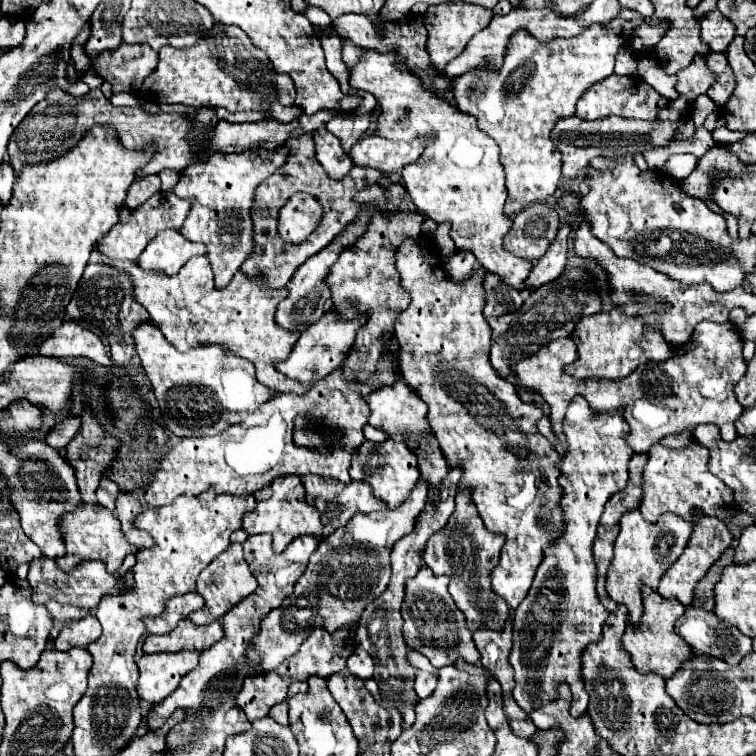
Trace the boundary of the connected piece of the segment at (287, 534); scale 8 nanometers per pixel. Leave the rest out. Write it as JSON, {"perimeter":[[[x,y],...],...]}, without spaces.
{"perimeter":[[[298,476],[276,478],[270,486],[262,488],[262,490],[256,490],[254,498],[258,502],[256,510],[244,516],[242,528],[250,536],[262,534],[262,532],[272,534],[272,550],[276,554],[280,554],[298,536],[314,536],[318,540],[324,540],[324,526],[320,522],[320,512],[316,510],[316,506],[306,502],[306,490],[304,490]]]}

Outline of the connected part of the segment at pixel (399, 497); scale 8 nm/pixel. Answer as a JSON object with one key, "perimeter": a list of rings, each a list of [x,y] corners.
{"perimeter":[[[390,438],[390,440],[382,442],[382,444],[374,444],[374,442],[366,440],[358,448],[356,458],[352,460],[350,476],[352,476],[352,480],[368,482],[372,486],[372,490],[374,490],[374,496],[388,502],[388,506],[392,510],[392,508],[400,506],[410,496],[410,492],[418,484],[420,472],[418,472],[416,456],[404,446],[404,442],[400,442],[396,438]]]}

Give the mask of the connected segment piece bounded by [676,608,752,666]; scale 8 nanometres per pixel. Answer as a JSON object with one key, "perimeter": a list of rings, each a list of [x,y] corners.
{"perimeter":[[[687,608],[676,622],[676,632],[694,652],[716,656],[732,666],[752,652],[752,638],[734,630],[734,626],[720,622],[713,611],[703,608]]]}

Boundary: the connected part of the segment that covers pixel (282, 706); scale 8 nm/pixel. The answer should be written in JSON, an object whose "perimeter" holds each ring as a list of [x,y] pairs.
{"perimeter":[[[282,700],[282,702],[278,702],[276,706],[272,706],[272,710],[270,710],[270,716],[278,722],[278,724],[282,724],[282,726],[288,726],[288,704],[286,704],[286,700]]]}

